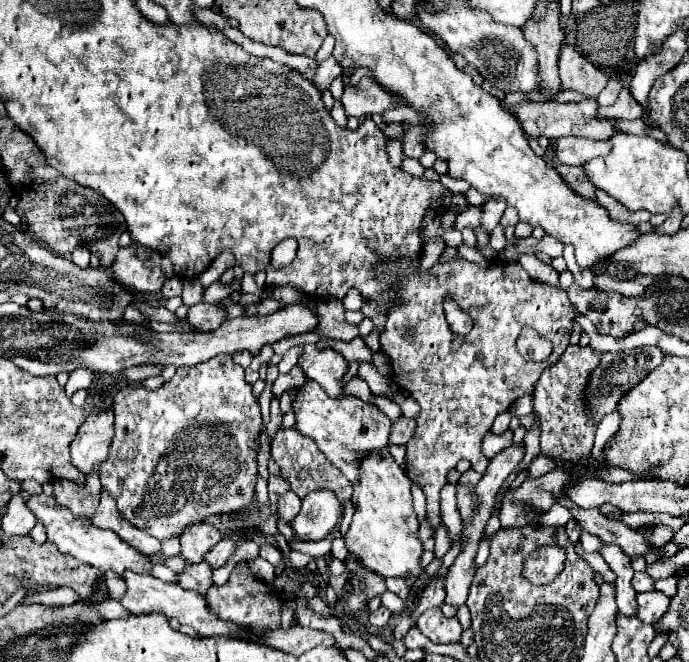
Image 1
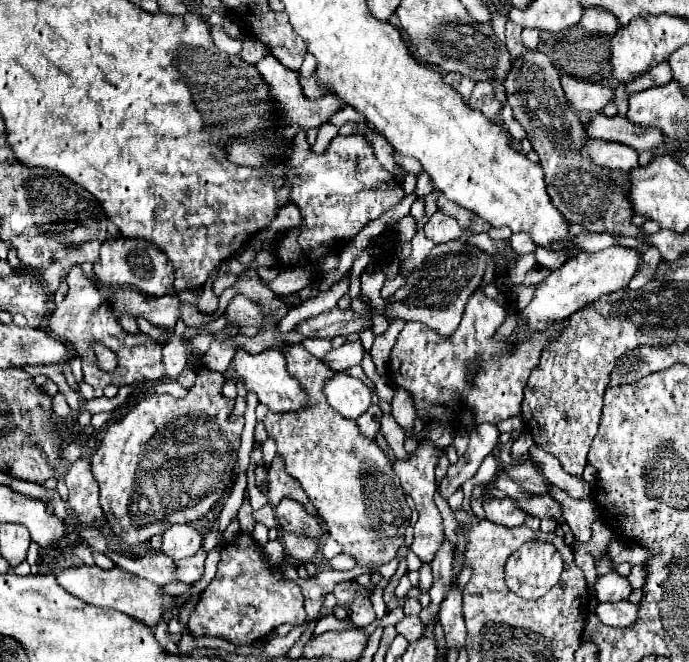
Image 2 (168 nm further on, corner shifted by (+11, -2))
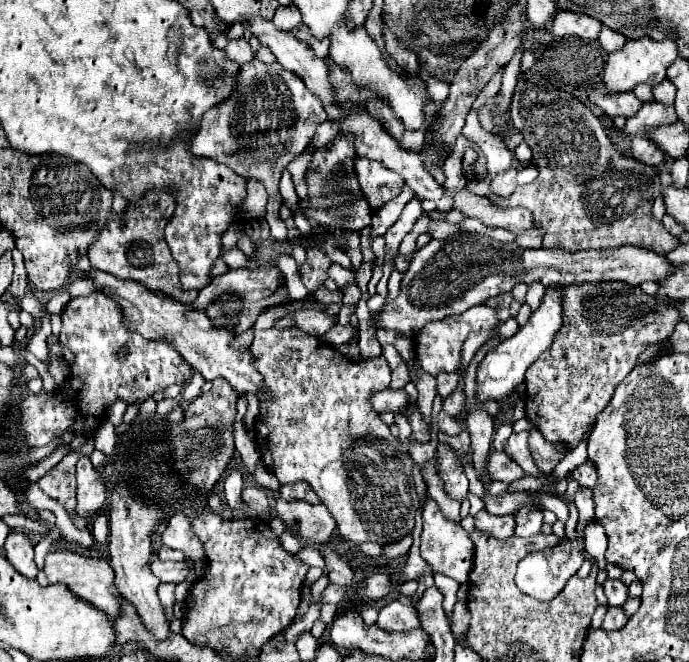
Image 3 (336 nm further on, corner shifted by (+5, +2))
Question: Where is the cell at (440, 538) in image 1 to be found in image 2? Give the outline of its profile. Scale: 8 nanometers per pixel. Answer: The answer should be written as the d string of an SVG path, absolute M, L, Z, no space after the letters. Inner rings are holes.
M422 565L420 569L420 583L418 583L418 589L422 593L428 593L428 589L432 587L432 569L428 565Z

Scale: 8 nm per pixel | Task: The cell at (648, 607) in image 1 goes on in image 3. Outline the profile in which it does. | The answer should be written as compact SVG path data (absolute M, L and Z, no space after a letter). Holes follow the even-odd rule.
M608 607L602 629L604 631L616 631L616 629L622 629L626 625L626 621L628 621L628 615L622 607Z

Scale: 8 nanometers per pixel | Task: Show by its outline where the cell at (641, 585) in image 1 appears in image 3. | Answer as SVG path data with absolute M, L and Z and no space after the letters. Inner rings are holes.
M606 579L602 587L608 597L608 605L622 605L628 599L628 587L622 583L622 579Z

